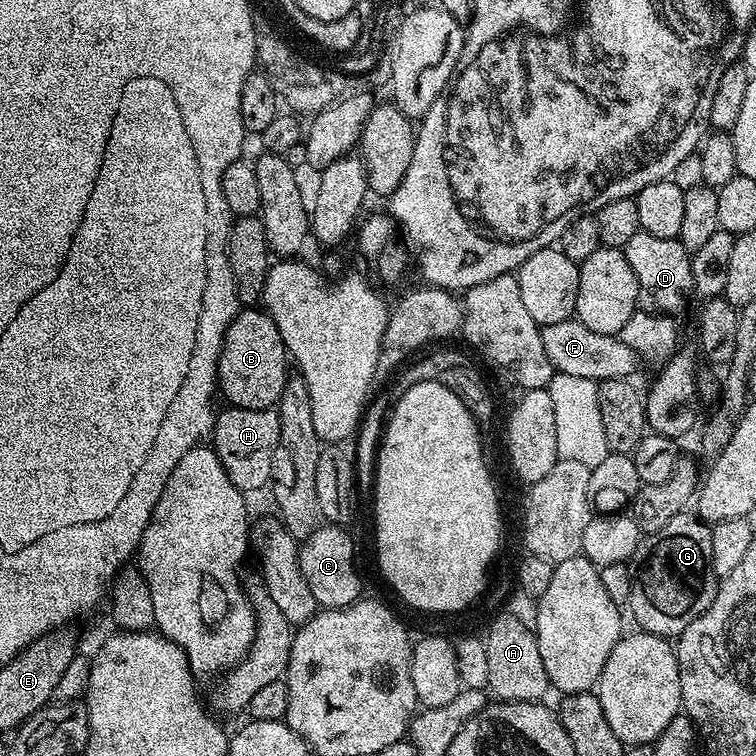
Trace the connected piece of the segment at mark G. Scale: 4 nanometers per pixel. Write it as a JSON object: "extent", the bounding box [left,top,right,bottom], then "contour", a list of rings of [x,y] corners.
{"extent":[627,510,718,638],"contour":[[[685,510],[670,518],[662,530],[641,539],[630,559],[632,581],[627,603],[639,631],[676,638],[708,609],[718,583],[710,558],[711,533],[711,527],[699,515]]]}

